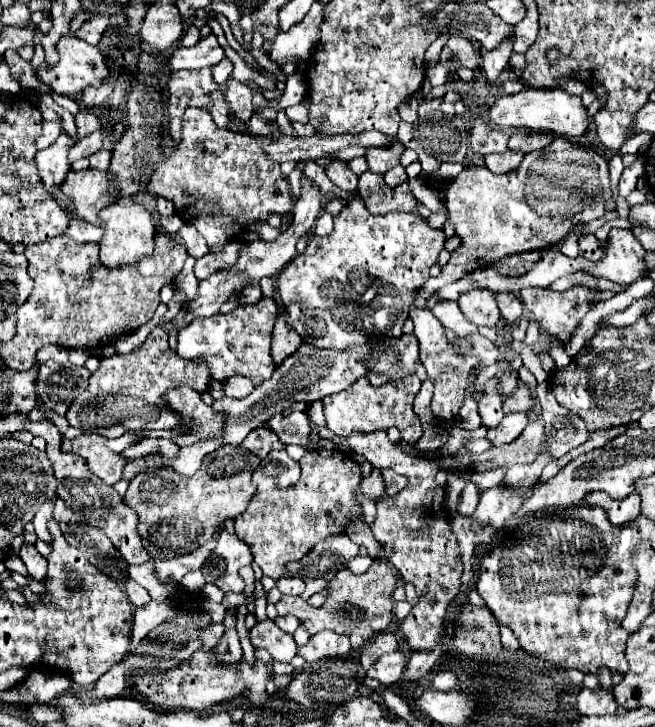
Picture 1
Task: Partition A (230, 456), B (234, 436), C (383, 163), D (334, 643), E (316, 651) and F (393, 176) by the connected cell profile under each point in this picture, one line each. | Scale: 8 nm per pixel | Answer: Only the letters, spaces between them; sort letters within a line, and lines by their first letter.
A
B
C
D E
F

